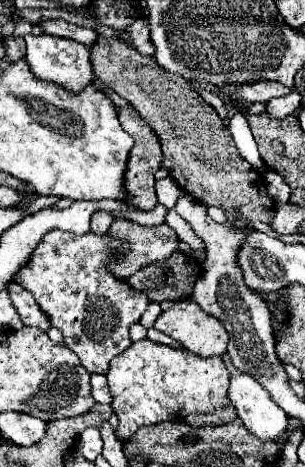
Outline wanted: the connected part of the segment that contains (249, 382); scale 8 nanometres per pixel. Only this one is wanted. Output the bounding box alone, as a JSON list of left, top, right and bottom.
[223,354,289,442]

